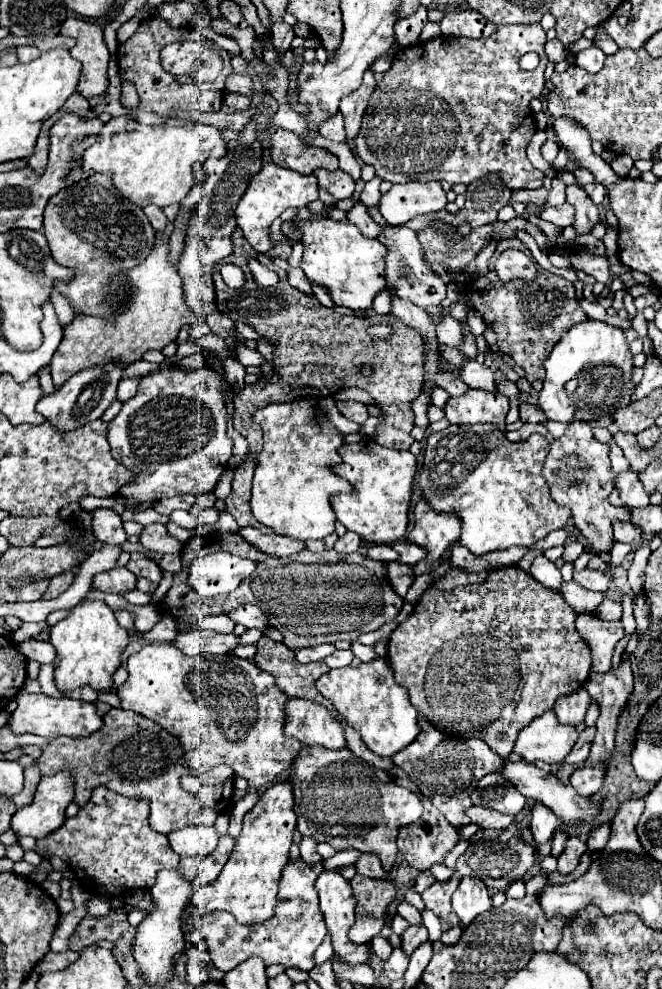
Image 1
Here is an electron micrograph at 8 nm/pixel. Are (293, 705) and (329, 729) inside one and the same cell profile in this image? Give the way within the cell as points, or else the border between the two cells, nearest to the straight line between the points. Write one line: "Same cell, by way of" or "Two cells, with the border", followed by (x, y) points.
Same cell, by way of (311, 710), (314, 724), (327, 734)

